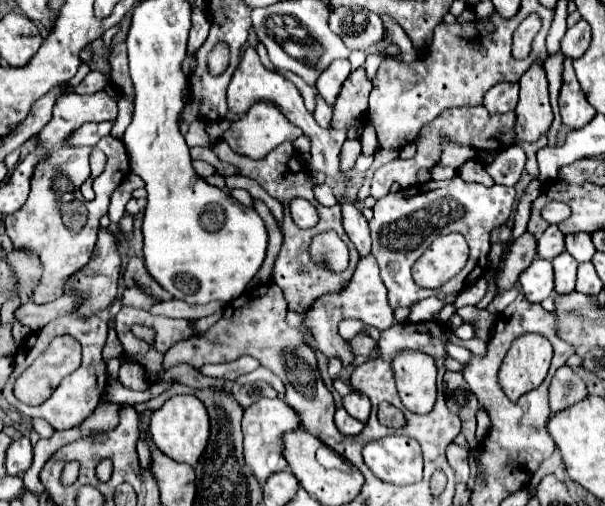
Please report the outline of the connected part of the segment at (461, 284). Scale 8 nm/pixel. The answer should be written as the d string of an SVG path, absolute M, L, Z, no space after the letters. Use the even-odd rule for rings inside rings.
M460 177L448 181L428 181L414 187L400 189L398 193L388 193L374 205L374 217L368 221L372 233L372 253L380 265L382 281L388 289L390 307L408 307L416 299L424 299L438 293L460 293L472 285L478 277L488 273L488 251L490 251L490 231L504 223L514 207L514 187L492 185L484 187L478 183L466 183ZM460 233L470 245L470 257L466 267L450 279L442 289L424 289L416 285L410 273L410 265L426 251L428 243L438 235Z

